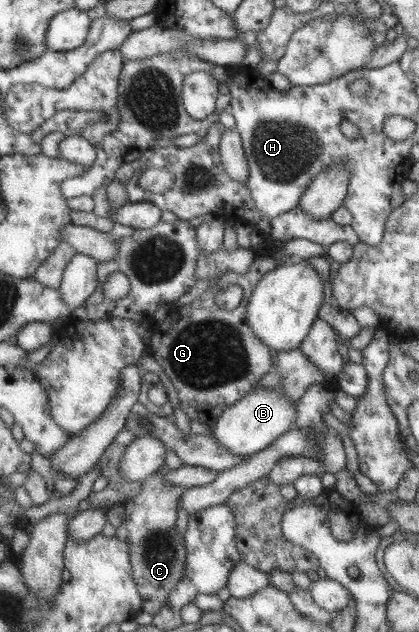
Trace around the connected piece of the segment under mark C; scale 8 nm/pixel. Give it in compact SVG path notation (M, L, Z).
M164 465L154 474L150 474L142 482L142 490L130 502L125 503L125 523L128 529L127 542L130 544L130 562L133 569L133 578L138 588L138 593L142 598L142 610L153 616L164 607L169 600L171 593L176 590L179 583L182 582L186 573L186 543L185 535L180 535L176 529L176 518L180 510L178 504L180 496L186 490L182 486L168 486L164 480L164 473L170 470Z

